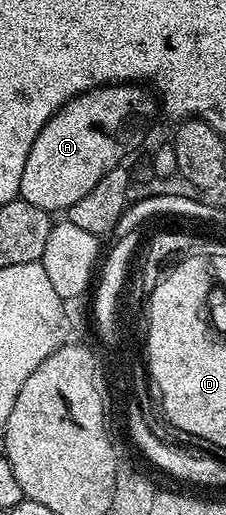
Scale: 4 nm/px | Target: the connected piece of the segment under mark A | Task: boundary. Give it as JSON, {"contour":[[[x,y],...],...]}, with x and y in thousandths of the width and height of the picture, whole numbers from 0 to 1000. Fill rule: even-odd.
{"contour":[[[513,161],[460,169],[416,169],[403,177],[376,177],[367,184],[341,184],[319,196],[301,196],[270,212],[239,221],[230,229],[195,243],[195,250],[177,250],[177,258],[159,266],[159,274],[142,282],[142,289],[124,297],[124,313],[106,320],[106,336],[88,357],[88,383],[106,390],[124,390],[142,398],[159,398],[177,406],[226,414],[288,412],[296,402],[336,398],[336,390],[354,390],[354,383],[372,383],[372,375],[389,375],[389,367],[407,367],[407,359],[425,359],[425,351],[442,351],[442,344],[460,344],[460,336],[478,336],[500,324],[527,322],[544,315],[540,309],[571,293],[593,293],[646,270],[646,252],[664,247],[664,229],[677,227],[681,216],[690,223],[690,192],[677,183],[642,184],[633,171],[611,165],[562,165],[553,161]]]}

